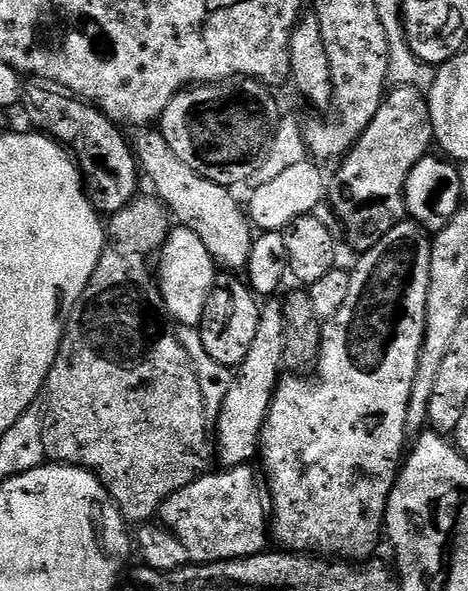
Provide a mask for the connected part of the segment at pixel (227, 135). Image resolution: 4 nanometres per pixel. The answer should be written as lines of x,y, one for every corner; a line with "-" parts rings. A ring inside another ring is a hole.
244,77
216,85
194,85
180,91
167,105
159,120
161,136
190,169
195,169
195,173
207,177
207,181
237,189
240,183
241,186
248,184
251,176
263,169
263,161
267,161
267,153
271,153
271,141
275,141
277,124
283,118
283,112
277,108
269,91
272,90
266,84

